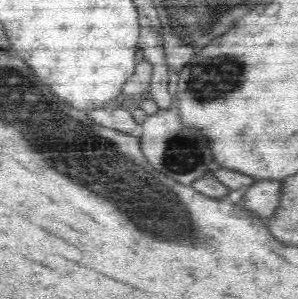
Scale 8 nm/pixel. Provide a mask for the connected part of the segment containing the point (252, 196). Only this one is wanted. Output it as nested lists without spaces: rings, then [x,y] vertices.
[[[257,179],[252,185],[243,189],[243,196],[239,203],[252,215],[264,219],[272,215],[277,208],[278,193],[280,193],[279,180]]]

